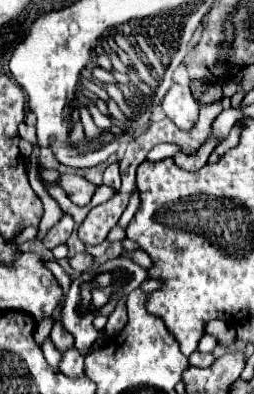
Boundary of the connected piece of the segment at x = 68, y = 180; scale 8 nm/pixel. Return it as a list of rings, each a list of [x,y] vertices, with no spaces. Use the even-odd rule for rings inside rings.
[[[61,175],[59,181],[57,181],[57,185],[59,185],[59,187],[67,193],[67,197],[69,197],[75,205],[79,205],[79,207],[87,205],[87,203],[91,201],[95,189],[97,189],[93,183],[89,183],[89,181],[83,179],[83,177],[77,177],[77,175]]]

